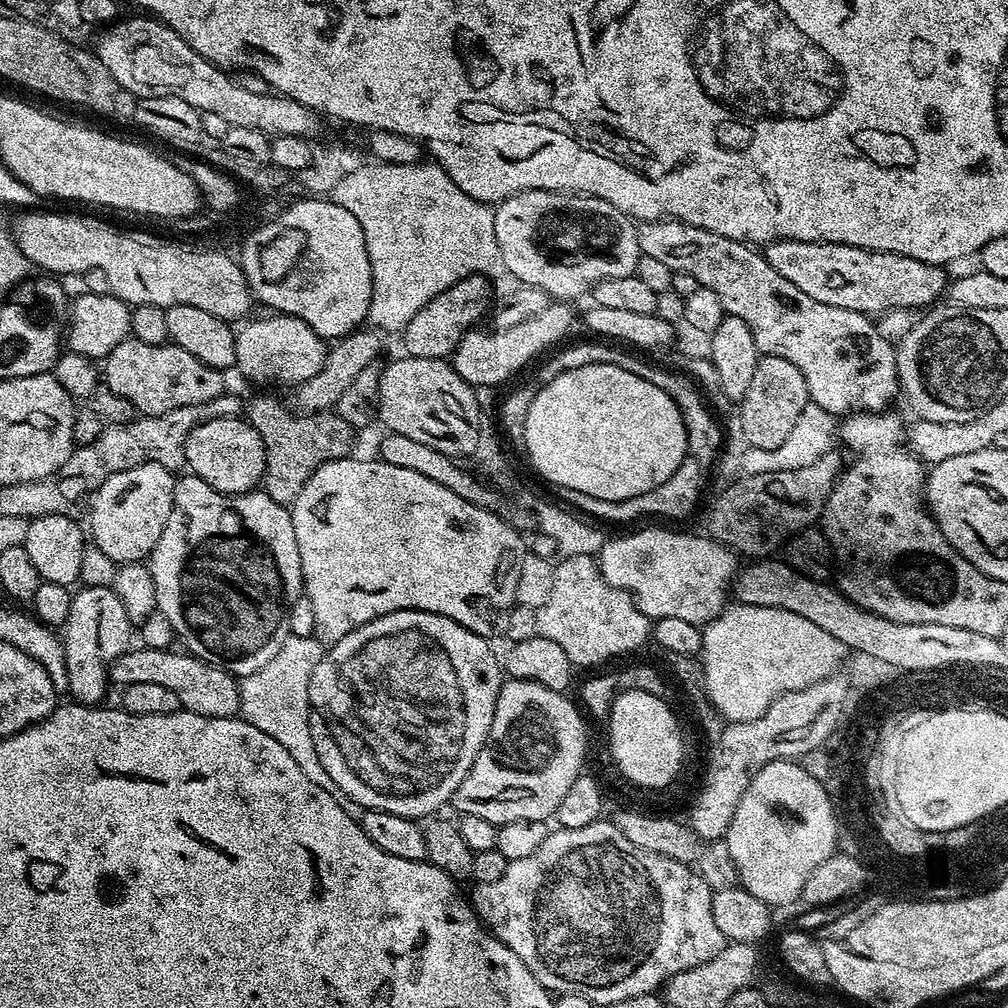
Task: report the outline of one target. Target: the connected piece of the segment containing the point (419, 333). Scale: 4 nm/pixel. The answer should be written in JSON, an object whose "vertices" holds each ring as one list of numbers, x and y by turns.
{"vertices":[[467,276,454,286,450,286,442,294,438,294,404,328,404,352,414,358,430,358,438,360,451,357,465,332,473,327,472,324,488,308,492,300,493,281,487,276]]}

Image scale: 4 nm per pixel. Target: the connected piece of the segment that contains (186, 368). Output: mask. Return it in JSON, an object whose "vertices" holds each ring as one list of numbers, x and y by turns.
{"vertices":[[129,338,118,342,102,361,103,387,118,394,118,398,126,398,142,416,166,414,166,410,178,410,178,406,194,406,223,396,226,392,224,376,221,369,198,362,194,354,171,342,151,344]]}

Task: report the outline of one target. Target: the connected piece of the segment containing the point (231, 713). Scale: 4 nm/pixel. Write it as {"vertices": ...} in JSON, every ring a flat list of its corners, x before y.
{"vertices":[[136,646,119,656,109,668,109,679,113,685,124,687,135,683,157,683,178,695,185,711,202,714,204,717,235,717,240,709,240,688,237,677,214,667,195,656,165,648]]}

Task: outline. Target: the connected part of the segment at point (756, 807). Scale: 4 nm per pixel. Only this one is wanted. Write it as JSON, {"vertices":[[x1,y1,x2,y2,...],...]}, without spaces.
{"vertices":[[775,760,758,770,728,827,726,839,739,883,770,906,799,901,806,878,838,852,831,798,825,785,800,764,796,760]]}

